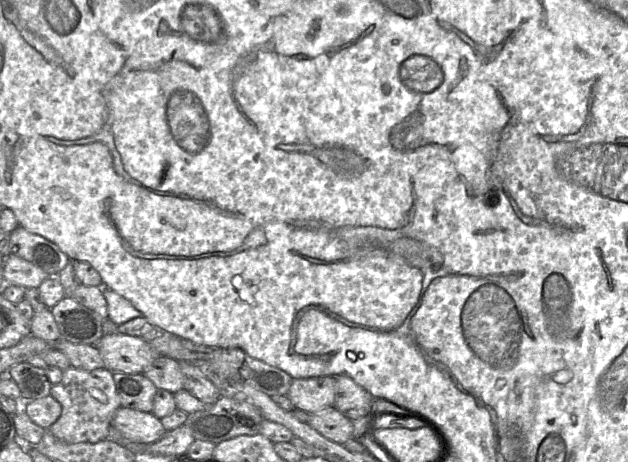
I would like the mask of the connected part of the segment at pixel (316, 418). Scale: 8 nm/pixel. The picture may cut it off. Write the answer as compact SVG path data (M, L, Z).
M334 407L311 413L308 424L327 439L341 445L353 438L352 421Z

